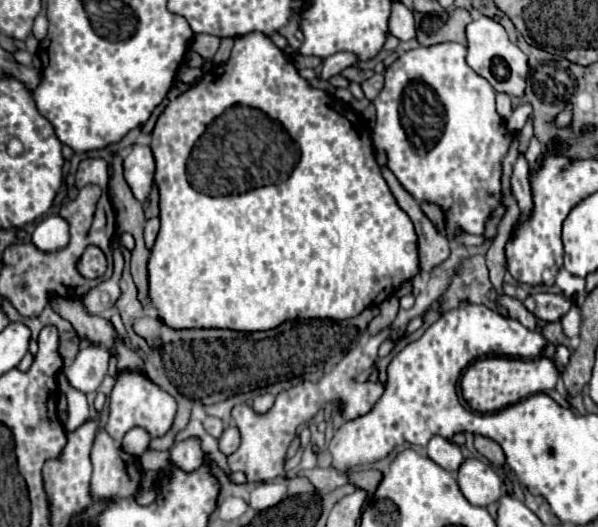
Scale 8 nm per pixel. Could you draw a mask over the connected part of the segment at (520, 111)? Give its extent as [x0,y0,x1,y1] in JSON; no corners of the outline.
[507,103,531,133]

